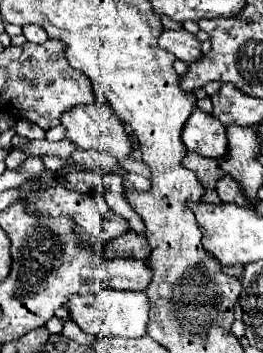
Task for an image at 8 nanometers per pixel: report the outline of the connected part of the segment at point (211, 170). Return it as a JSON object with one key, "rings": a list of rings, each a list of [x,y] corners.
{"rings":[[[192,151],[186,153],[186,157],[182,159],[182,165],[186,169],[192,169],[196,173],[196,177],[200,179],[200,183],[204,185],[204,189],[214,189],[216,183],[222,177],[226,177],[226,173],[220,169],[220,163],[216,159],[194,155]]]}

